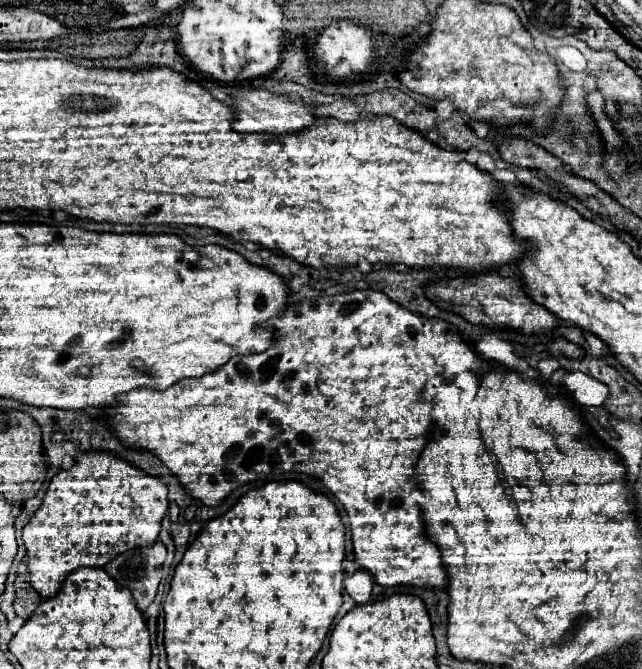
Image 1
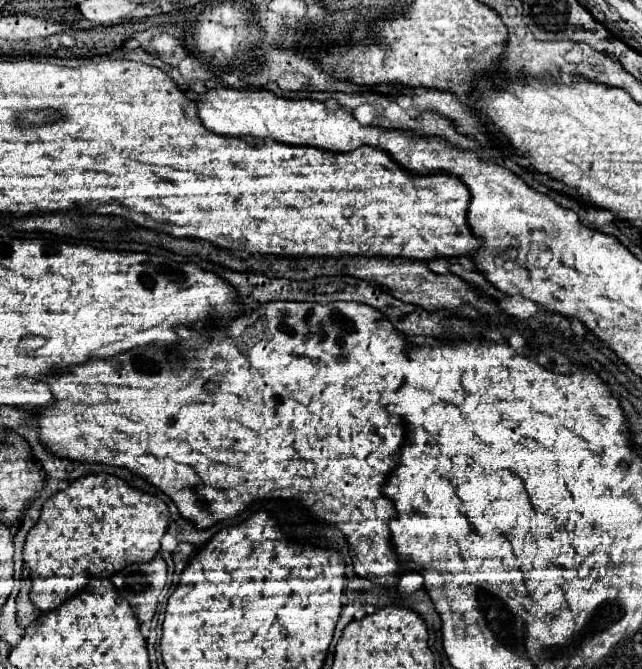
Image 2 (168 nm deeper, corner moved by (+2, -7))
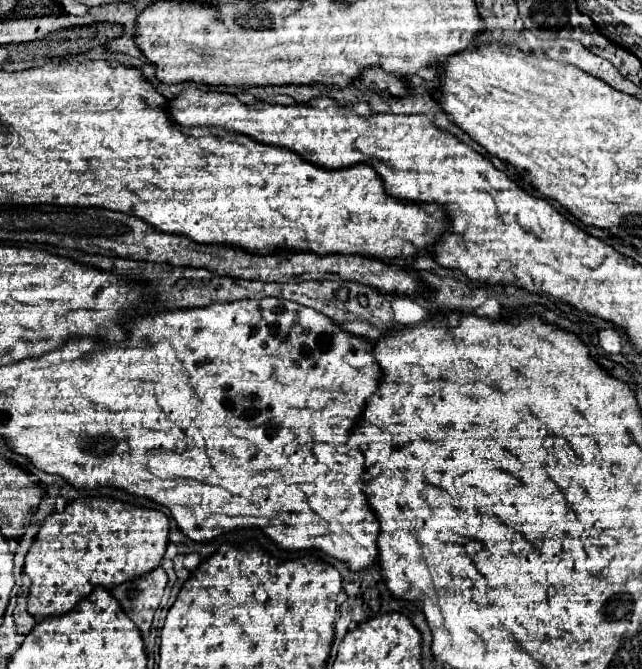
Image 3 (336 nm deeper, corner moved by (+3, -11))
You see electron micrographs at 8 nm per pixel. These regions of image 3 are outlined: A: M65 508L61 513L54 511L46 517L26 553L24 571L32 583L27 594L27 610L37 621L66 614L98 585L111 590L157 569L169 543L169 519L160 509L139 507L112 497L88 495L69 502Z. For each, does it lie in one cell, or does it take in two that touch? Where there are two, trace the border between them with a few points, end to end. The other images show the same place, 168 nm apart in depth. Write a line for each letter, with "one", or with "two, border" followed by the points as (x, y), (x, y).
A: one

